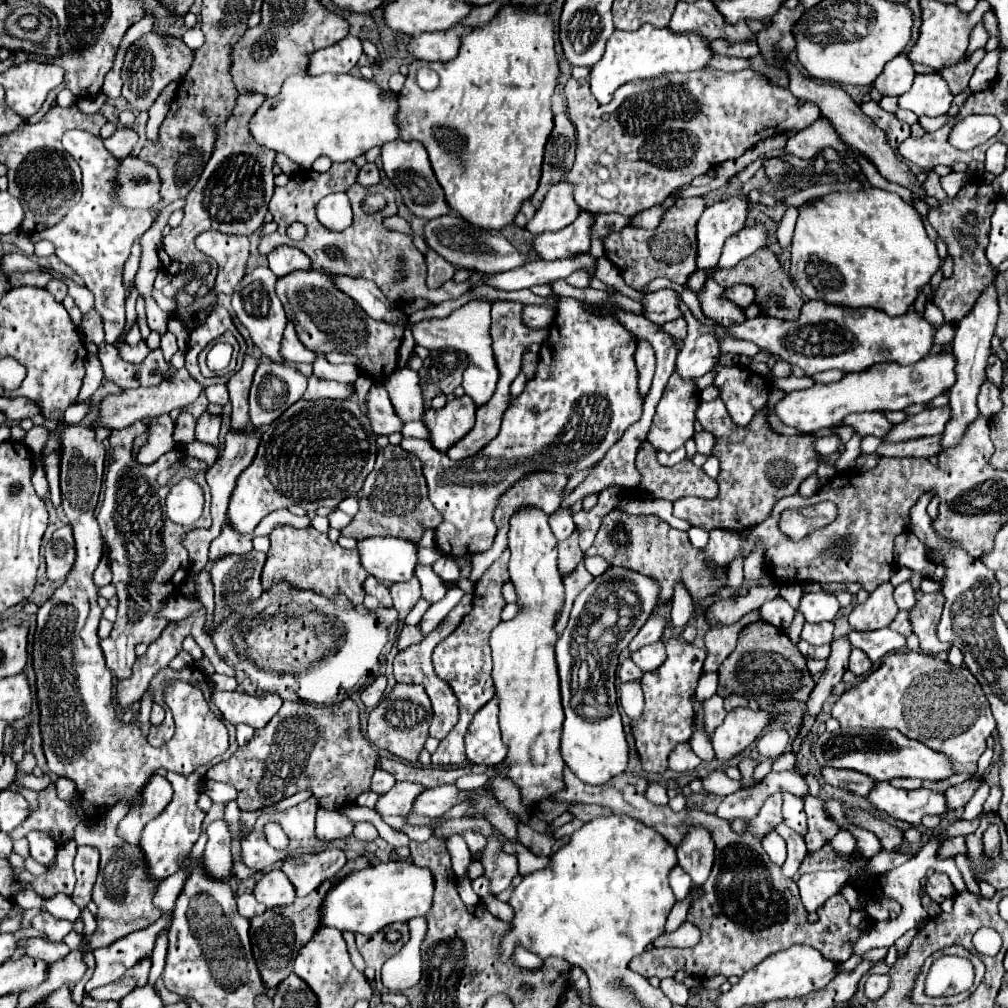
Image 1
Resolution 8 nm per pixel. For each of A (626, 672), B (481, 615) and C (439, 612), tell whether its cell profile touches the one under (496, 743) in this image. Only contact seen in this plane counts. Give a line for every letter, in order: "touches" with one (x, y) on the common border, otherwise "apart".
A: apart
B: touches (469, 724)
C: apart

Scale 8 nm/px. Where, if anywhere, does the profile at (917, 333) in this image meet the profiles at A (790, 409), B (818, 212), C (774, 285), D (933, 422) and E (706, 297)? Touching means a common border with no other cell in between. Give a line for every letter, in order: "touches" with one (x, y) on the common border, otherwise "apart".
A: touches (888, 361)
B: touches (858, 308)
C: touches (785, 319)
D: apart
E: touches (736, 323)

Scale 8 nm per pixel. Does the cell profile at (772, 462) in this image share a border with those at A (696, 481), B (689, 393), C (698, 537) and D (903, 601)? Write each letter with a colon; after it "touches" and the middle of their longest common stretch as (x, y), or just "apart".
A: touches (701, 497)
B: touches (695, 411)
C: touches (700, 527)
D: apart

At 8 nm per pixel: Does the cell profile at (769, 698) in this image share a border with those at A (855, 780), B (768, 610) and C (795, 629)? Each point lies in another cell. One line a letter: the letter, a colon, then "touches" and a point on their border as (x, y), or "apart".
A: apart
B: touches (773, 625)
C: touches (789, 638)

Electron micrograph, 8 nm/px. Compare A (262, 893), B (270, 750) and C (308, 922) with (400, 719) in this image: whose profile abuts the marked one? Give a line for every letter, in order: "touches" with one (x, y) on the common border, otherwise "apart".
A: apart
B: touches (370, 742)
C: apart

